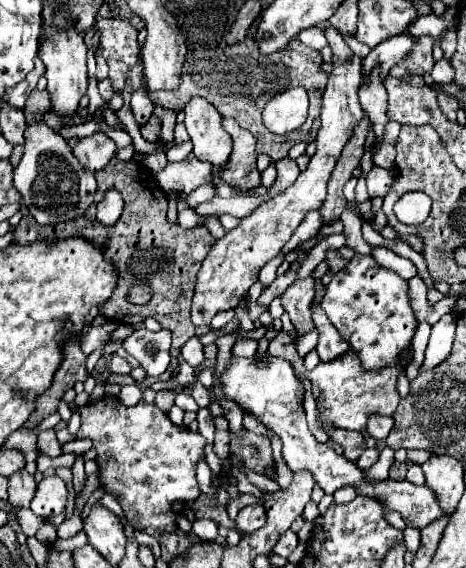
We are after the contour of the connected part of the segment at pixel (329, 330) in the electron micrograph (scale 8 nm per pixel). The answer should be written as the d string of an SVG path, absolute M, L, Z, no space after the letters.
M320 304L314 307L312 320L315 328L318 329L318 335L320 335L318 345L316 345L320 361L332 361L332 359L338 359L350 351L350 343L346 343L344 337L334 329L334 325L330 323L330 319Z

